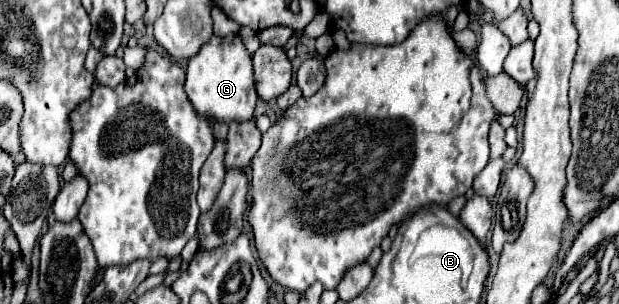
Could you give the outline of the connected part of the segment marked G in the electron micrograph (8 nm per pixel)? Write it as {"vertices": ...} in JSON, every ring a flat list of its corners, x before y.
{"vertices":[[238,35,212,37,198,55,188,61,186,69,186,95,196,113,214,121,248,121,254,115,258,93,252,77,252,57]]}

